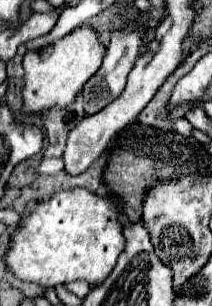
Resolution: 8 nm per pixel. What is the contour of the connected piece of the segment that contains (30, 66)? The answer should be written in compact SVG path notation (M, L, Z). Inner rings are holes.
M90 26L84 28L76 28L72 34L66 34L64 38L60 38L56 44L46 46L42 52L26 52L24 56L24 86L22 86L22 112L24 114L44 114L50 110L62 110L68 108L78 92L82 90L82 86L86 84L86 80L100 68L102 64L102 56L104 56L104 46L98 40L96 30L92 30Z

